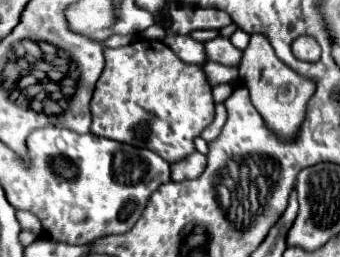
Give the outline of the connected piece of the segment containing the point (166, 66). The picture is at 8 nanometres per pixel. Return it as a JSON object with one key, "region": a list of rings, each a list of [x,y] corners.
{"region":[[[138,39],[126,47],[104,49],[106,67],[96,83],[90,131],[134,147],[146,147],[176,163],[194,151],[194,137],[212,121],[214,99],[200,65],[186,65],[162,41]]]}

